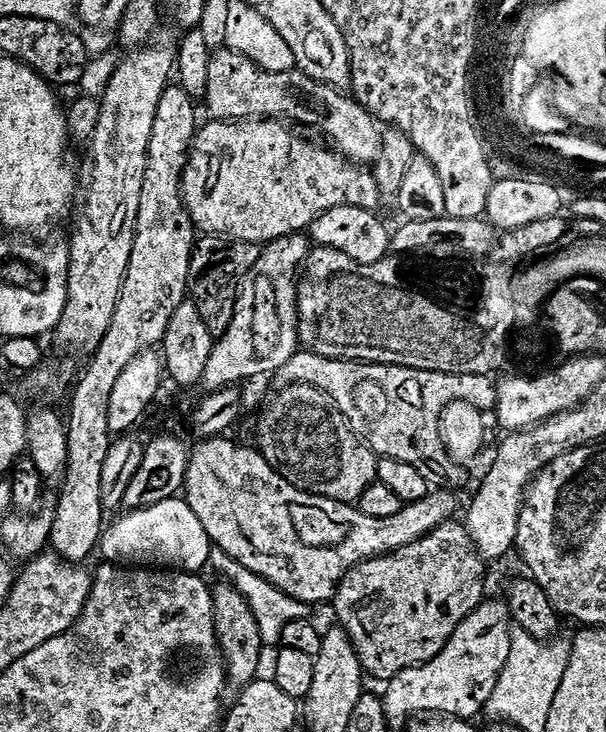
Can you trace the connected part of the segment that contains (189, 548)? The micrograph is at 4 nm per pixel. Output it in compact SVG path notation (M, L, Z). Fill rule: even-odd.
M183 498L158 502L149 508L125 511L101 535L100 552L106 558L122 558L132 566L179 566L193 574L207 565L213 543L208 539L203 522Z

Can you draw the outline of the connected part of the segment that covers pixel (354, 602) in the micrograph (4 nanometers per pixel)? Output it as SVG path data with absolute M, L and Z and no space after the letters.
M460 526L436 528L429 536L405 548L365 560L344 577L334 605L340 611L339 623L351 640L351 650L359 657L360 666L369 677L391 682L407 668L430 663L448 645L456 627L485 599L480 592L482 564L476 564L472 556L453 555L452 552L468 552L468 544L448 544L448 540L460 540Z

